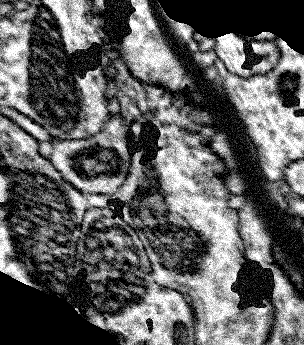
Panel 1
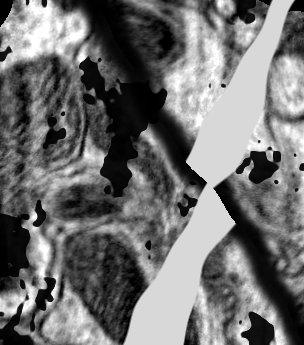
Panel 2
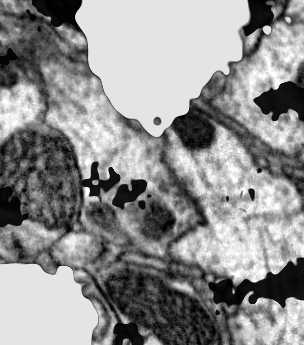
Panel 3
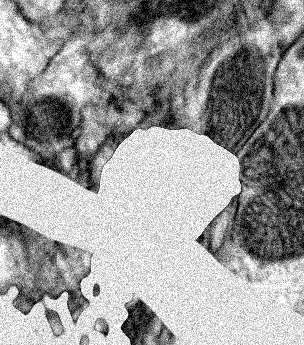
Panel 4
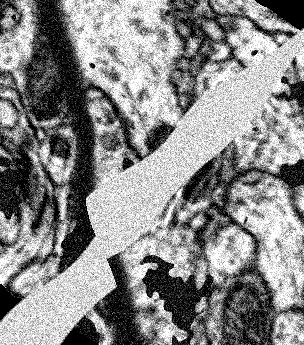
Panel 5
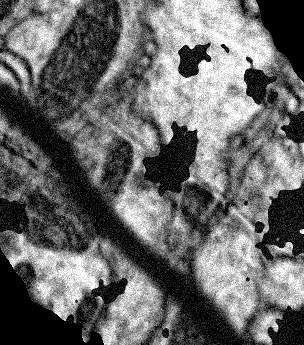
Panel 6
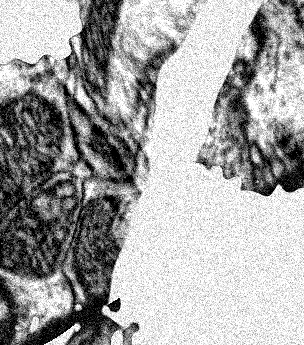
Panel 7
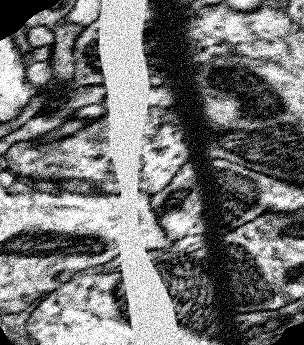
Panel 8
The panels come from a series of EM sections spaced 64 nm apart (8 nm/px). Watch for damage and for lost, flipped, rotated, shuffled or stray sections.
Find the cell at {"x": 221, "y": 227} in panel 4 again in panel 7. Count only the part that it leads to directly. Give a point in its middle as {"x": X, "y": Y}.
{"x": 83, "y": 99}

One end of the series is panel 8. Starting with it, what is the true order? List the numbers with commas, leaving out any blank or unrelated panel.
8, 4, 7, 1, 2, 6, 5, 3

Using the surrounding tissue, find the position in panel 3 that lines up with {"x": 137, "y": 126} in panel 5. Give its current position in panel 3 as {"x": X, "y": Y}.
{"x": 193, "y": 169}

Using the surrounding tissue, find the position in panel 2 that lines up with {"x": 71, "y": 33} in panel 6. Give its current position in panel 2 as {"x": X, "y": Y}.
{"x": 100, "y": 313}

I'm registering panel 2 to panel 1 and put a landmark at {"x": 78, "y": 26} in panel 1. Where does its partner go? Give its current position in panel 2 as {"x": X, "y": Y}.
{"x": 212, "y": 326}

